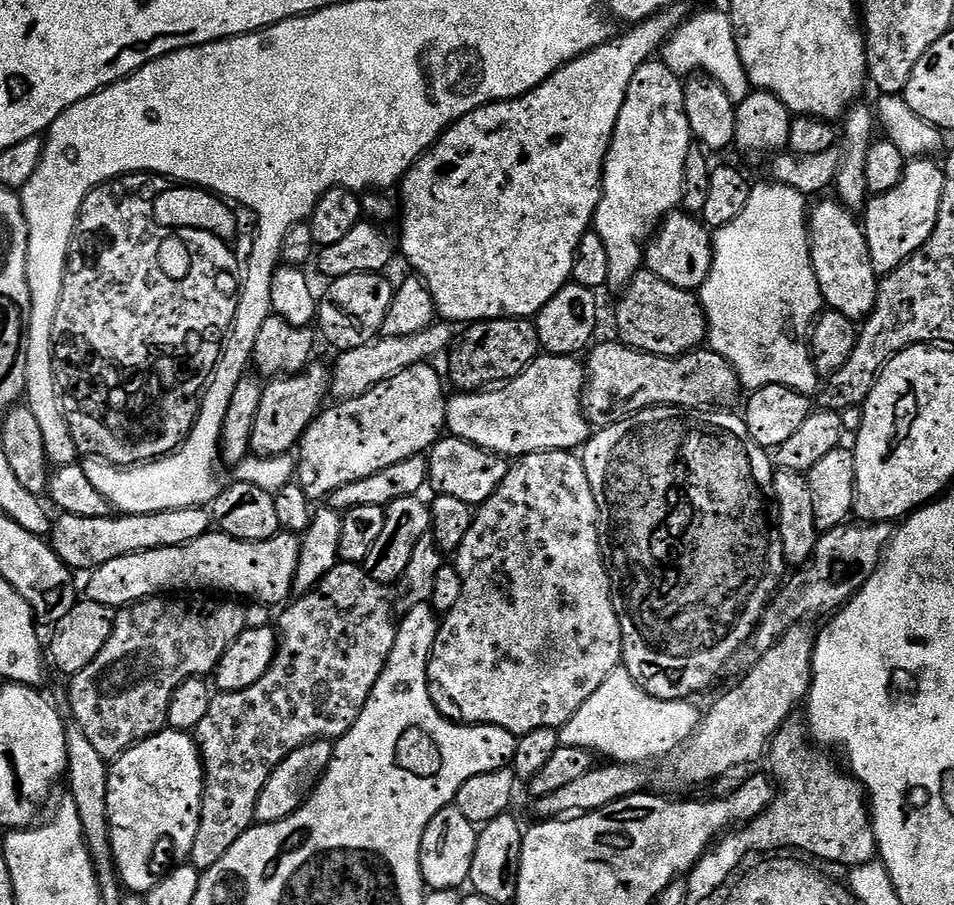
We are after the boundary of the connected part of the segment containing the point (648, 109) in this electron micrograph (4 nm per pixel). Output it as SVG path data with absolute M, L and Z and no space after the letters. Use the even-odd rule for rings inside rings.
M653 58L636 71L634 78L630 78L630 90L626 94L626 102L622 106L622 114L618 114L618 126L612 135L612 144L608 148L608 156L604 159L604 194L600 198L600 205L596 211L594 230L602 238L606 246L606 254L610 258L610 281L613 285L627 285L628 282L645 267L644 253L652 239L656 235L657 228L664 223L664 219L670 213L677 211L684 202L684 171L686 170L686 154L694 147L694 137L690 130L690 122L686 118L684 109L684 84L681 77L671 72L659 59Z

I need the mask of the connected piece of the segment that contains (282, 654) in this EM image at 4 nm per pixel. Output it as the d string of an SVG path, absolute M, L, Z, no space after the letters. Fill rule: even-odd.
M337 563L336 568L330 570L330 574L326 574L326 578L322 578L322 582L316 585L311 592L303 593L299 598L293 599L284 610L285 612L280 616L280 624L278 623L276 659L268 667L266 674L261 680L254 682L254 686L250 686L246 690L220 694L213 698L210 702L210 710L206 710L206 718L202 718L202 722L198 722L198 726L194 730L196 745L200 747L200 761L204 764L204 797L200 807L198 834L194 834L194 846L192 847L190 863L192 867L197 868L202 874L208 872L210 866L216 865L217 862L222 862L222 857L226 854L226 850L230 850L230 846L234 846L234 842L238 842L238 838L242 838L242 834L246 834L248 829L257 823L255 808L258 806L258 798L262 794L262 788L266 786L271 772L292 751L298 750L299 747L310 743L312 740L321 738L335 742L348 733L350 726L354 726L354 722L358 722L358 714L362 714L362 710L370 698L370 690L374 690L374 682L378 682L378 678L390 658L390 650L394 650L394 638L398 627L397 621L395 619L392 621L392 616L394 617L394 600L390 595L389 589L377 582L370 575L367 567L358 564Z

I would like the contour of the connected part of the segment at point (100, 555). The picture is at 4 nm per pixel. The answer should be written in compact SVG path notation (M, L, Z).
M207 507L176 508L172 512L151 512L141 516L113 514L106 518L61 515L59 519L53 523L50 543L60 561L73 570L91 570L126 554L189 544L205 536L214 524L213 513Z

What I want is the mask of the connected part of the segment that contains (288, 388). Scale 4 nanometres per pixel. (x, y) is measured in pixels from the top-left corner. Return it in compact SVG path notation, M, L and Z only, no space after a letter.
M319 362L300 373L299 376L285 376L264 384L258 418L254 420L252 452L257 457L289 455L299 445L304 432L321 411L324 399L330 396L330 372Z

